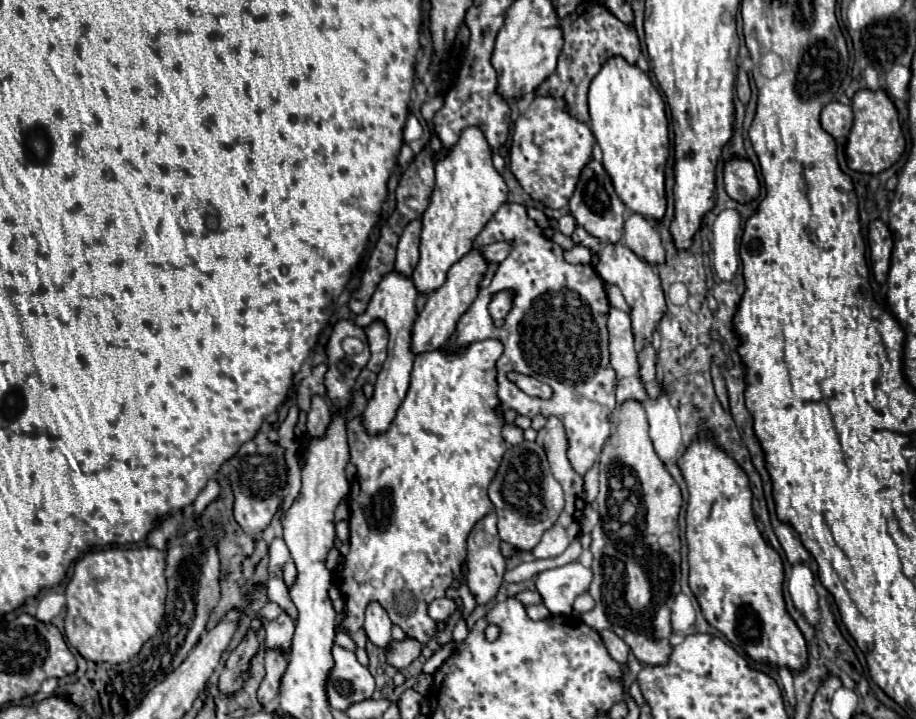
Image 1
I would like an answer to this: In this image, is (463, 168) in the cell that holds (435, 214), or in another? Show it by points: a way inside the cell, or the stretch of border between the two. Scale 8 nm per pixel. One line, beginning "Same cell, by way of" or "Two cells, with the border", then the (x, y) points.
Same cell, by way of (434, 208), (440, 210)

